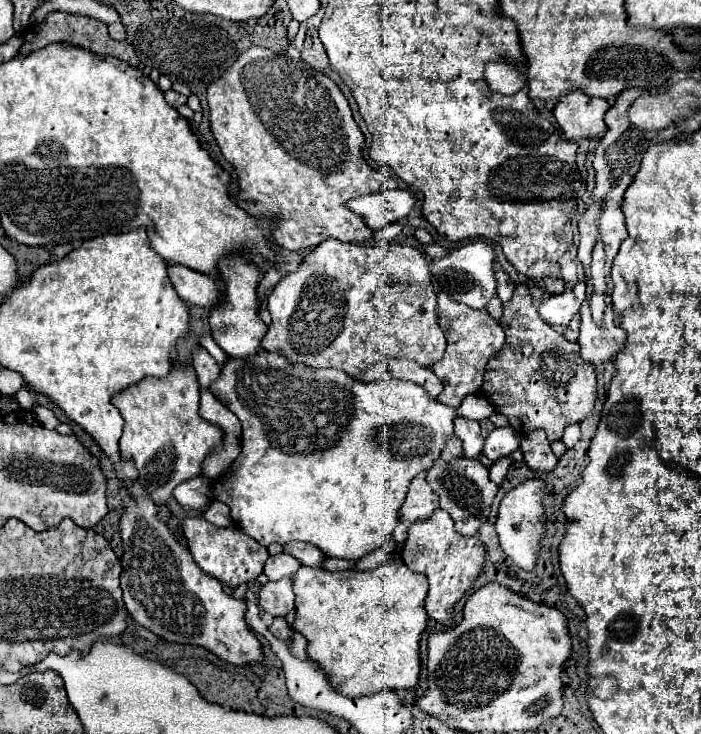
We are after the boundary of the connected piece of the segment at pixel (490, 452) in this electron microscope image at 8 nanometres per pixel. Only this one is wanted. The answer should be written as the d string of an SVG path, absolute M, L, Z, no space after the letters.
M502 426L488 434L482 452L490 462L496 462L498 458L510 456L514 450L518 450L520 442L522 442L522 436L518 432L514 432L514 428Z

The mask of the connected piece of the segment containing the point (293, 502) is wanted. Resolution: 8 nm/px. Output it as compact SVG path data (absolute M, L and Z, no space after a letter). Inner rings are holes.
M264 350L256 352L250 358L228 358L220 370L220 376L210 384L210 392L226 408L230 408L238 416L238 420L242 422L242 454L232 464L232 468L226 472L226 476L218 478L212 484L214 500L224 502L230 508L230 516L232 516L234 524L238 524L250 538L254 538L262 546L270 546L272 542L286 544L292 540L300 540L300 542L314 544L316 548L320 548L320 552L324 556L344 558L344 560L360 560L368 552L372 552L388 542L388 538L392 536L392 532L398 524L398 510L406 498L410 480L414 476L418 476L420 472L426 472L426 468L430 468L434 464L434 460L440 458L440 452L442 452L446 440L452 436L452 422L456 418L484 420L494 412L490 402L482 394L470 394L470 396L466 396L462 406L450 408L450 406L444 406L444 404L436 402L434 398L430 398L414 382L396 380L396 378L380 378L374 382L360 382L356 378L346 376L346 372L342 372L342 370L334 370L334 368L314 370L314 368L308 368L304 364L290 364L282 356L272 354L272 352L264 352ZM250 410L260 410L260 416L252 414Z

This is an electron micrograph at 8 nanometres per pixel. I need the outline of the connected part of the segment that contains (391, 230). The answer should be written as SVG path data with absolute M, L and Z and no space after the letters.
M392 223L391 225L386 225L384 228L374 232L373 237L377 241L382 239L385 239L387 241L393 241L398 237L401 230L401 224Z

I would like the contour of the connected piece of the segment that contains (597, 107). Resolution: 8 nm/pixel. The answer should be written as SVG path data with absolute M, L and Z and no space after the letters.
M568 92L558 100L552 114L568 140L580 140L598 138L606 132L604 114L608 108L608 100L592 98L584 92Z

